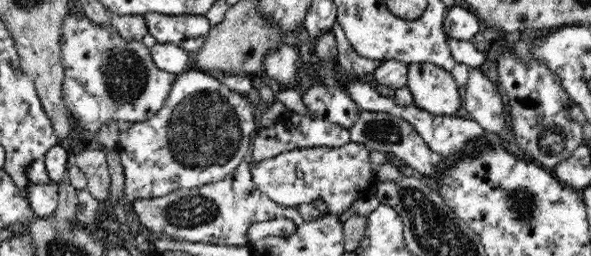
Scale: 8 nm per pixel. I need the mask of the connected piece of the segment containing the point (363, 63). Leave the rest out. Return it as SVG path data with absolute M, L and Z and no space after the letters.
M335 23L331 31L336 36L336 62L341 66L341 72L354 74L357 79L361 79L365 74L374 73L376 68L382 63L382 61L378 61L377 59L365 58L357 54L357 51L353 50L344 30L339 24Z

